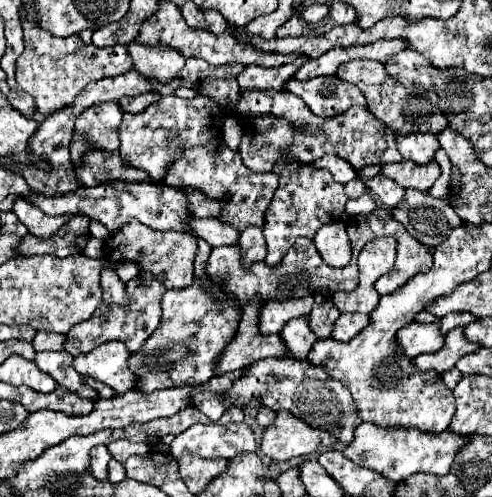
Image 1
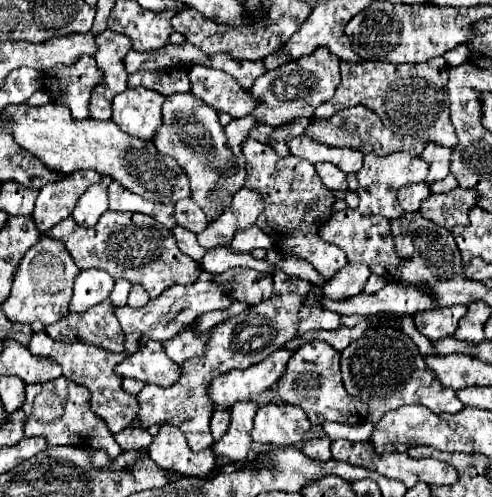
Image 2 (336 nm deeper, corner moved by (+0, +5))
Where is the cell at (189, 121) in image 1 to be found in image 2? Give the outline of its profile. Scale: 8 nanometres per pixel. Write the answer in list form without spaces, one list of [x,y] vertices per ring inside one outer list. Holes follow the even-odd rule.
[[[127,88],[113,98],[113,122],[127,134],[153,140],[161,128],[161,106],[165,96],[147,88]]]

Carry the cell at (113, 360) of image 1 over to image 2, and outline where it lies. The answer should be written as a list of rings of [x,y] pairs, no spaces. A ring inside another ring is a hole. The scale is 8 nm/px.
[[[149,340],[139,352],[127,356],[127,360],[121,362],[115,372],[123,378],[135,378],[163,388],[173,386],[181,378],[181,366],[165,354],[161,342],[153,340]]]

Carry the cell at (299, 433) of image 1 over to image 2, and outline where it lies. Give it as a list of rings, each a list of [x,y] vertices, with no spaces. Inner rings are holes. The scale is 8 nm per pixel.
[[[265,404],[255,414],[251,438],[261,444],[295,446],[307,438],[311,422],[305,412],[291,404]]]

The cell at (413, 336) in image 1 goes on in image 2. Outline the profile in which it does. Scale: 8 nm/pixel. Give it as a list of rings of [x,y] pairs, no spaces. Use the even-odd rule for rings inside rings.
[[[449,306],[449,308],[435,308],[435,310],[425,310],[425,312],[417,312],[415,318],[415,326],[417,330],[427,336],[431,342],[445,338],[445,336],[453,336],[453,332],[457,330],[459,320],[465,316],[467,306]]]

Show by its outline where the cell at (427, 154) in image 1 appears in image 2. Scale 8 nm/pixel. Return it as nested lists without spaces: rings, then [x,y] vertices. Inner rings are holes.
[[[431,142],[421,158],[429,164],[429,174],[427,174],[427,184],[433,184],[437,180],[443,180],[449,174],[449,158],[451,158],[451,148],[445,148],[437,142]]]

